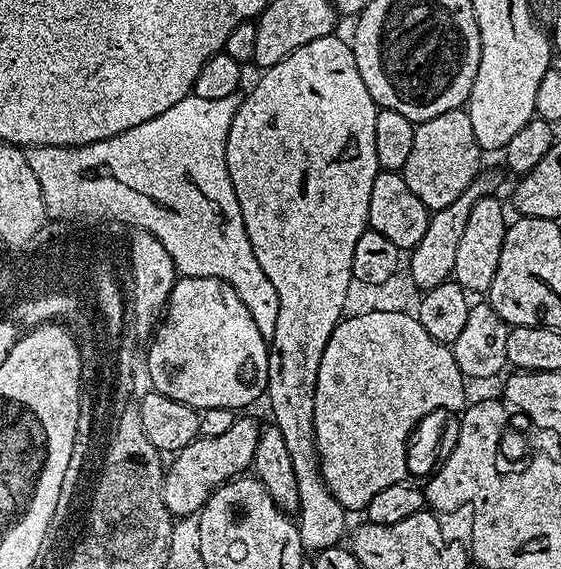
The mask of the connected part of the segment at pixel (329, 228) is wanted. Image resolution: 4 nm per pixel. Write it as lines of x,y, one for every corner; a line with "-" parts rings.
332,33
317,37
317,41
293,49
289,57
266,68
255,88
243,95
243,104
233,117
227,138
227,168
241,205
247,242
279,298
277,329
273,329
267,353
269,377
265,399
271,402
273,426
281,429
293,460
299,498
297,526
301,545
307,553
336,546
349,527
348,512
333,497
319,471
313,425
315,382
321,353
325,353
333,329
345,315
343,306
352,279
353,249
361,233
368,230
369,193
381,169
373,141
377,108
373,97
369,97
369,89
365,89
365,81
361,81
361,73
357,73
350,42
337,36

